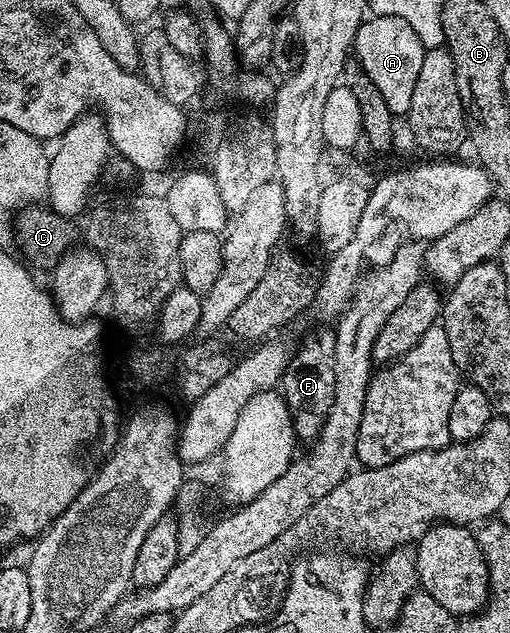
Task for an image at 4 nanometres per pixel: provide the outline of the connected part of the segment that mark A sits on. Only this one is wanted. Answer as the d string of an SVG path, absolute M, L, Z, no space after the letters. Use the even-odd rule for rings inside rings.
M400 16L367 17L354 33L353 57L376 84L394 116L405 116L408 112L412 104L412 88L416 88L416 76L420 76L420 64L424 64L426 52L426 47L420 44L420 36L412 32L412 24Z

